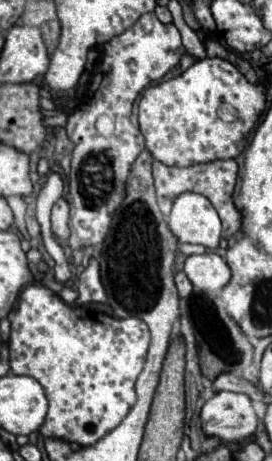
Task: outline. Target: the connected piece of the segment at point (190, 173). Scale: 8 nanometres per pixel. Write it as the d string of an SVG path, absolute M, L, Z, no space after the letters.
M155 160L153 162L153 178L155 178L155 188L157 188L157 202L159 202L163 216L167 216L171 212L171 206L173 206L173 202L179 194L197 192L197 194L203 194L205 198L209 198L211 204L215 206L215 210L219 212L221 222L223 222L223 238L237 234L239 228L241 228L241 212L233 204L237 170L239 168L237 168L235 160L213 160L213 162L207 162L207 164L195 164L195 166L187 166L187 168L167 166L167 164Z

